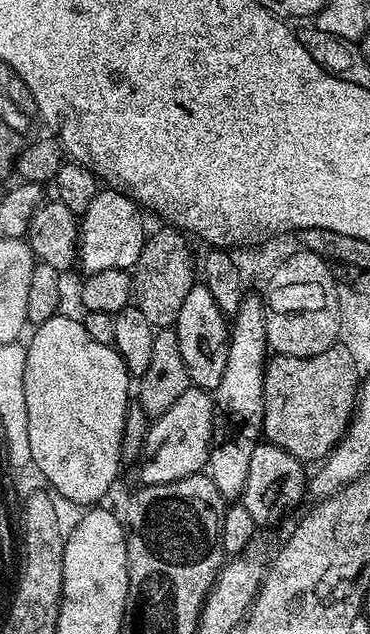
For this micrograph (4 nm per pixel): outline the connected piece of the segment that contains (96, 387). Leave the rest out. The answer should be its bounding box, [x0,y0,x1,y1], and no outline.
[25,312,131,508]

